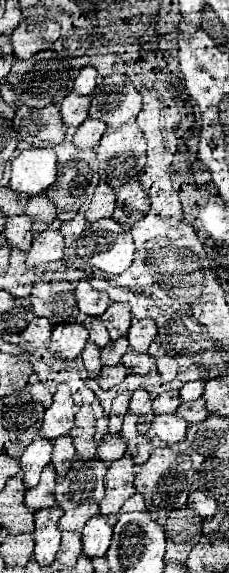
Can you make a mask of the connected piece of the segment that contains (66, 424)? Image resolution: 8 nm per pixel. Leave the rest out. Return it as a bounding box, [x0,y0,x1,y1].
[40,384,72,440]

